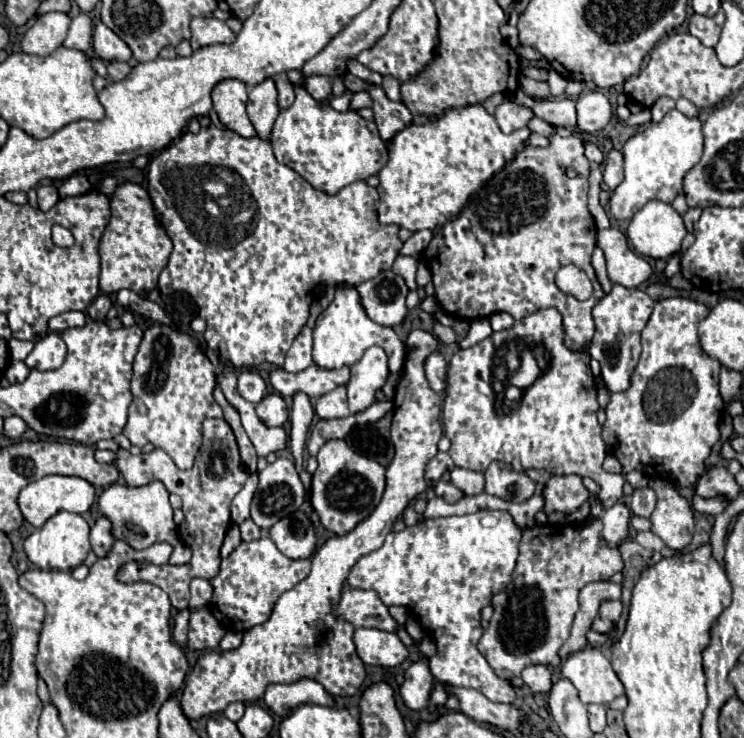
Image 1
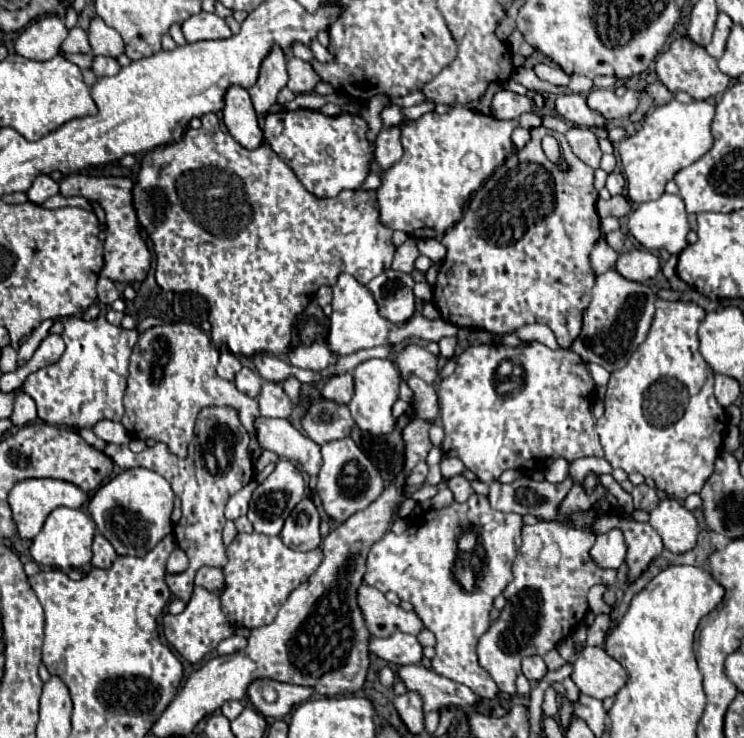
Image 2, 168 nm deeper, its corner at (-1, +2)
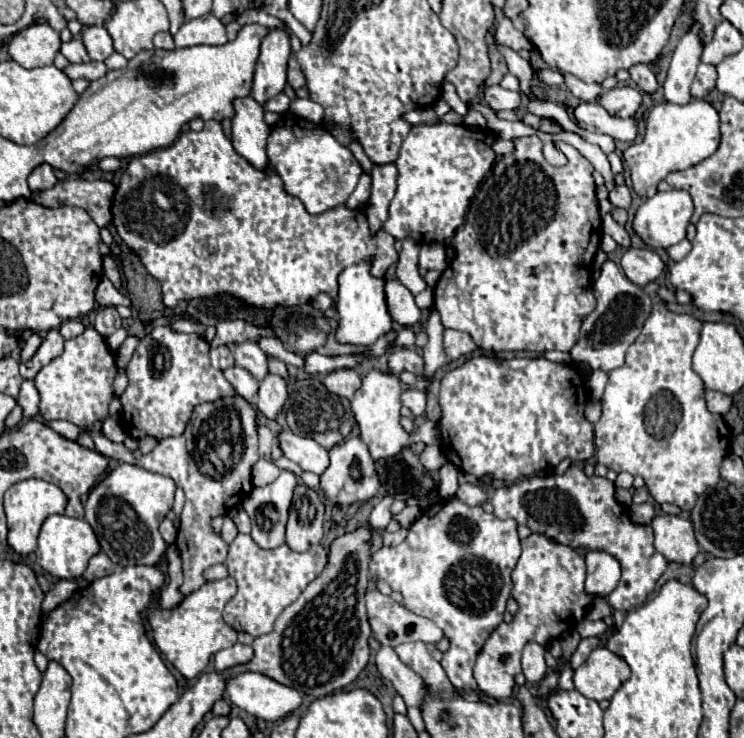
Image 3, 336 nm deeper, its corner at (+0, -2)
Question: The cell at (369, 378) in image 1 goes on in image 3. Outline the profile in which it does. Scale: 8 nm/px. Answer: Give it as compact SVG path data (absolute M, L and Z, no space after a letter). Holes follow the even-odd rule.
M370 371L362 379L362 387L354 393L352 399L352 413L360 425L360 437L368 445L372 459L394 459L402 449L414 445L414 443L424 443L424 445L438 445L440 443L440 431L438 423L434 421L425 421L417 432L408 433L400 425L400 393L402 385L400 379L392 373L382 373L382 371Z

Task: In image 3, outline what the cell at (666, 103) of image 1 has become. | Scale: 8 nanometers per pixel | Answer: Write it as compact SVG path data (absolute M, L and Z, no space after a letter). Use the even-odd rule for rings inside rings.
M642 63L632 65L632 67L628 69L628 73L630 73L632 81L634 81L642 91L646 91L646 93L654 93L654 91L656 91L658 83L656 83L656 77L654 77L654 73L650 71L648 65L642 65Z

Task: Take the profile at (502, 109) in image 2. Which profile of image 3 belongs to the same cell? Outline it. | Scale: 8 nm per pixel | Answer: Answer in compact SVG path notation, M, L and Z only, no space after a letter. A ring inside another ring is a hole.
M492 85L492 87L484 87L484 101L494 109L516 109L522 101L522 93L518 91L508 91L502 89L500 85Z

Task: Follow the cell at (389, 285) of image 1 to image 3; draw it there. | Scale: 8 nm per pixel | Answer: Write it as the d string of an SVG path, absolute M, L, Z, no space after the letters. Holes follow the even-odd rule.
M398 279L386 281L386 303L392 319L402 327L412 327L420 321L420 309L414 303L414 295Z

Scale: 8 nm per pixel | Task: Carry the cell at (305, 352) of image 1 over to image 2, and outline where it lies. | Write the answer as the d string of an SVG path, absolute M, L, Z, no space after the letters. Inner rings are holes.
M311 343L311 345L299 345L289 351L289 361L295 367L303 369L325 369L329 361L335 361L333 353L325 349L325 343Z

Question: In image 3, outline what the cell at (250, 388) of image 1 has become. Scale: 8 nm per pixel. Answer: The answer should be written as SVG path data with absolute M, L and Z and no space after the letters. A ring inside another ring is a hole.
M230 367L230 369L224 369L224 377L228 379L228 383L236 389L238 395L242 395L244 399L252 401L258 393L258 381L242 367Z

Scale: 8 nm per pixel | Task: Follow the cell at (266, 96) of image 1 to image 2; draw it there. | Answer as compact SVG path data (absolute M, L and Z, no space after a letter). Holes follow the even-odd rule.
M273 47L273 51L265 57L261 65L257 83L249 87L249 95L257 111L257 117L263 117L271 111L271 107L277 103L277 93L287 85L285 63L287 57L283 55L283 51L279 47Z

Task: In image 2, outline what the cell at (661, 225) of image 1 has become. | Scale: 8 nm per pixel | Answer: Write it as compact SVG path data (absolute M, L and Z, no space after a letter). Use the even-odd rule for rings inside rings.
M663 193L655 201L641 203L631 215L629 215L629 231L631 235L649 251L665 249L673 255L679 255L687 247L687 233L689 233L689 223L687 223L687 211L683 205L683 199L679 195L669 195Z

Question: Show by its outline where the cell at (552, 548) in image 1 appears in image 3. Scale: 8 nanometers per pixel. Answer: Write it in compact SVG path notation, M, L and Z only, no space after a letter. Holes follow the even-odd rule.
M532 533L522 539L522 555L512 573L512 597L518 601L518 613L512 623L502 623L484 643L474 665L478 689L492 699L510 699L514 693L514 675L520 673L520 653L528 641L548 645L566 629L572 629L586 613L592 597L584 593L586 565L584 555L576 549L560 545L544 535Z

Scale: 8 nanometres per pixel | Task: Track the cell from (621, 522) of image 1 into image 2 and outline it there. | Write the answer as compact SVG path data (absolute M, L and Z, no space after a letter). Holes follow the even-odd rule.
M611 529L607 533L597 535L597 541L591 549L591 557L597 561L597 565L611 569L619 569L619 565L625 559L625 553L627 553L627 543L619 529Z

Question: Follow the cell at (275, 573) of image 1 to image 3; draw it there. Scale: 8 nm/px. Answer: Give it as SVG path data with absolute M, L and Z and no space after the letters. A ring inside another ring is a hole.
M238 533L230 543L226 569L238 583L238 593L224 607L224 621L236 629L250 633L252 637L260 637L272 631L276 617L298 599L298 595L306 589L310 581L314 581L328 561L328 553L322 545L310 545L304 553L292 551L288 545L280 549L260 549L250 535Z

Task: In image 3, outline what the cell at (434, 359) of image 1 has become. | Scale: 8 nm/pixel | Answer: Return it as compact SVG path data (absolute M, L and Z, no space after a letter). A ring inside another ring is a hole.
M394 347L390 351L390 357L388 357L388 367L394 375L400 375L402 371L410 371L410 373L420 375L422 367L424 367L424 359L414 349Z

